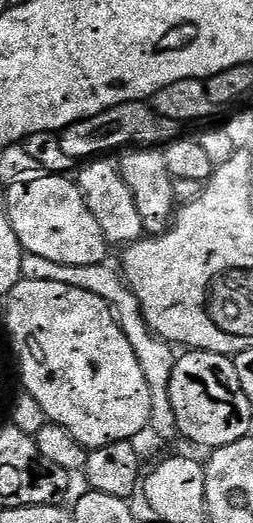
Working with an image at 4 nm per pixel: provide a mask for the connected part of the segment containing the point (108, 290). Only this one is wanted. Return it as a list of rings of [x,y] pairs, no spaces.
[[[25,253],[20,268],[20,276],[26,281],[49,281],[50,283],[66,283],[66,287],[78,287],[90,291],[90,295],[98,295],[115,312],[126,339],[130,339],[130,347],[134,347],[134,355],[138,355],[138,367],[142,367],[142,375],[150,387],[152,396],[151,428],[157,429],[164,437],[176,437],[178,430],[174,411],[170,407],[170,375],[176,366],[177,350],[169,342],[162,340],[152,331],[140,310],[138,299],[119,272],[111,269],[111,264],[91,265],[90,267],[70,267],[66,263],[50,263],[50,259],[42,259],[42,255]]]

